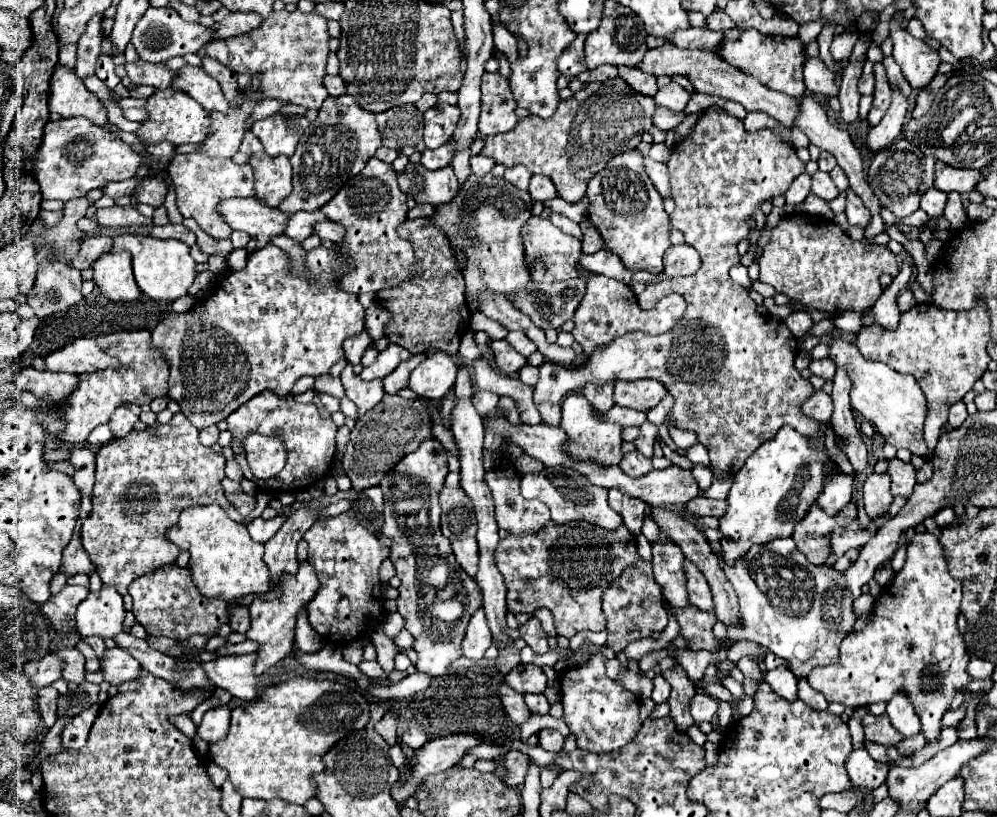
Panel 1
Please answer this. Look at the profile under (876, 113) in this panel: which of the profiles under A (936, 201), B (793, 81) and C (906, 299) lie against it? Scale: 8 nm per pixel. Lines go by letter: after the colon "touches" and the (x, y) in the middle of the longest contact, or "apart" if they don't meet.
A: apart
B: apart
C: apart

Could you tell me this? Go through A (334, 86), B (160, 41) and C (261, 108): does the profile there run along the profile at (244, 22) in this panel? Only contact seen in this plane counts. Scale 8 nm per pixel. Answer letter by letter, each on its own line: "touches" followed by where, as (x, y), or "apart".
A: apart
B: touches (215, 32)
C: apart

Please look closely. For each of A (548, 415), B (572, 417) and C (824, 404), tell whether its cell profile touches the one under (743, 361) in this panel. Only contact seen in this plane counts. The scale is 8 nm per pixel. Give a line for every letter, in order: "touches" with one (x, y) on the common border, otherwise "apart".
A: touches (548, 402)
B: touches (570, 391)
C: touches (803, 412)

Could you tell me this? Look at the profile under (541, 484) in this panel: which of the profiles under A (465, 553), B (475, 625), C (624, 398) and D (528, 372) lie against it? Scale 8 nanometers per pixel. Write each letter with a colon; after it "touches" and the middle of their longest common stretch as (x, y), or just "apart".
A: apart
B: apart
C: apart
D: apart

